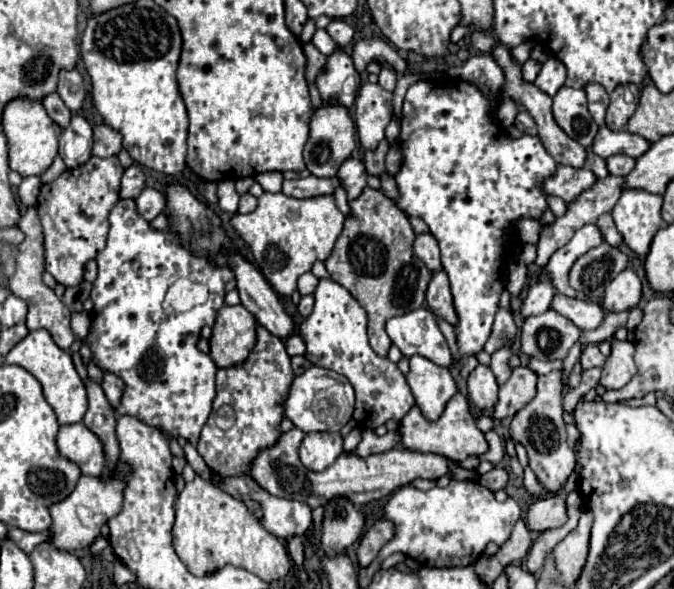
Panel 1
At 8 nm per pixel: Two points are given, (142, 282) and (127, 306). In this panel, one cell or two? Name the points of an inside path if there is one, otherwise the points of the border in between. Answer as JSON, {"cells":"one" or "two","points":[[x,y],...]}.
{"cells":"one","points":[[132,300]]}

